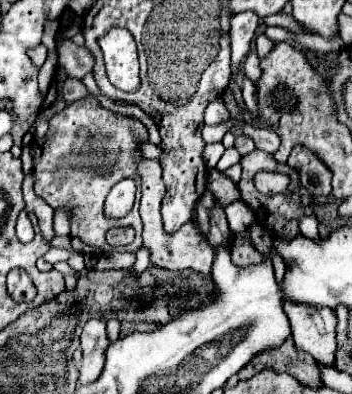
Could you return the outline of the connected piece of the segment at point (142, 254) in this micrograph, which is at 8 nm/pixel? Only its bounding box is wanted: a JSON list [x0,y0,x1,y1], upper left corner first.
[131,248,150,276]

